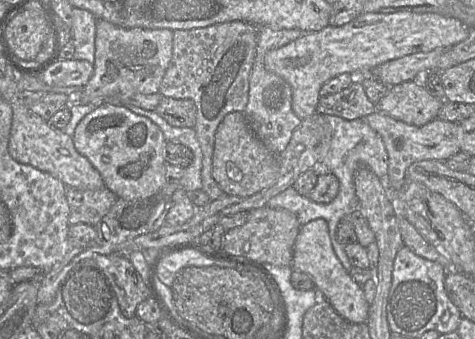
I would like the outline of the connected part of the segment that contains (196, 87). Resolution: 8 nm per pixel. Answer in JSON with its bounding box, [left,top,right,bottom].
[159,21,258,201]

